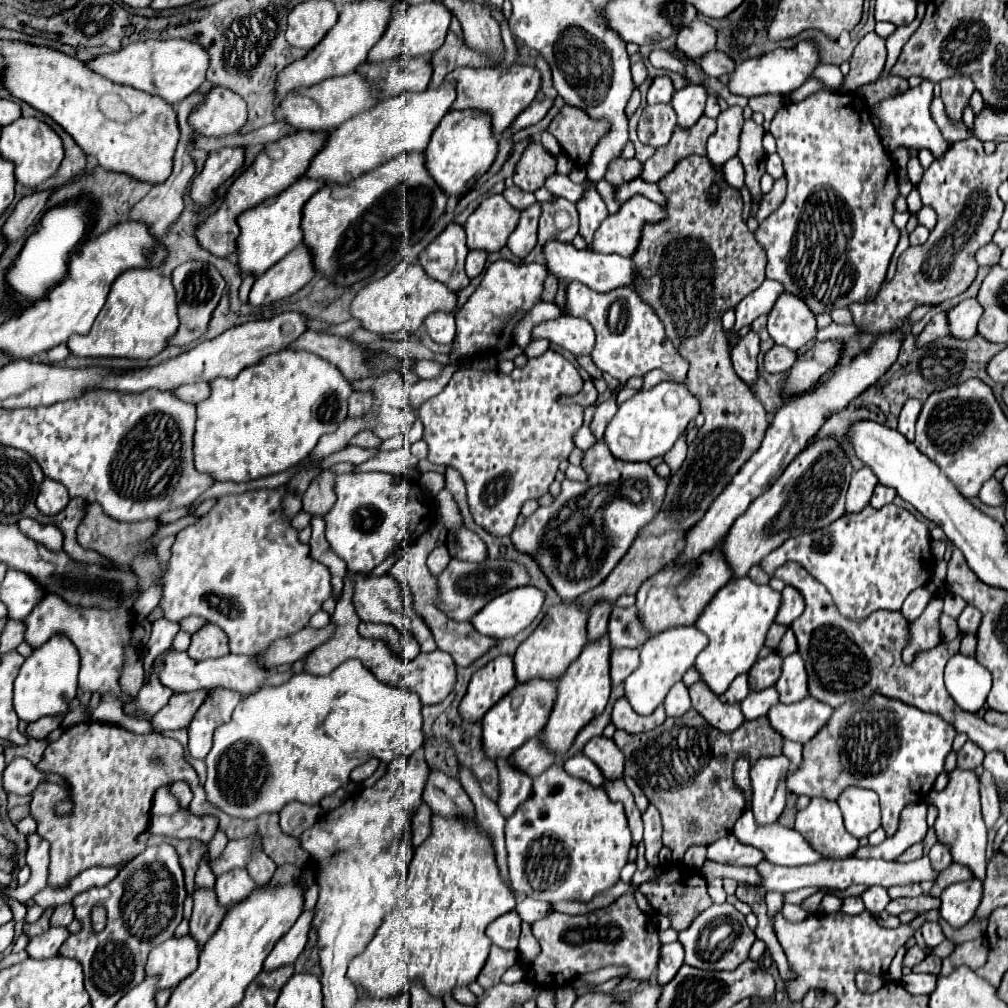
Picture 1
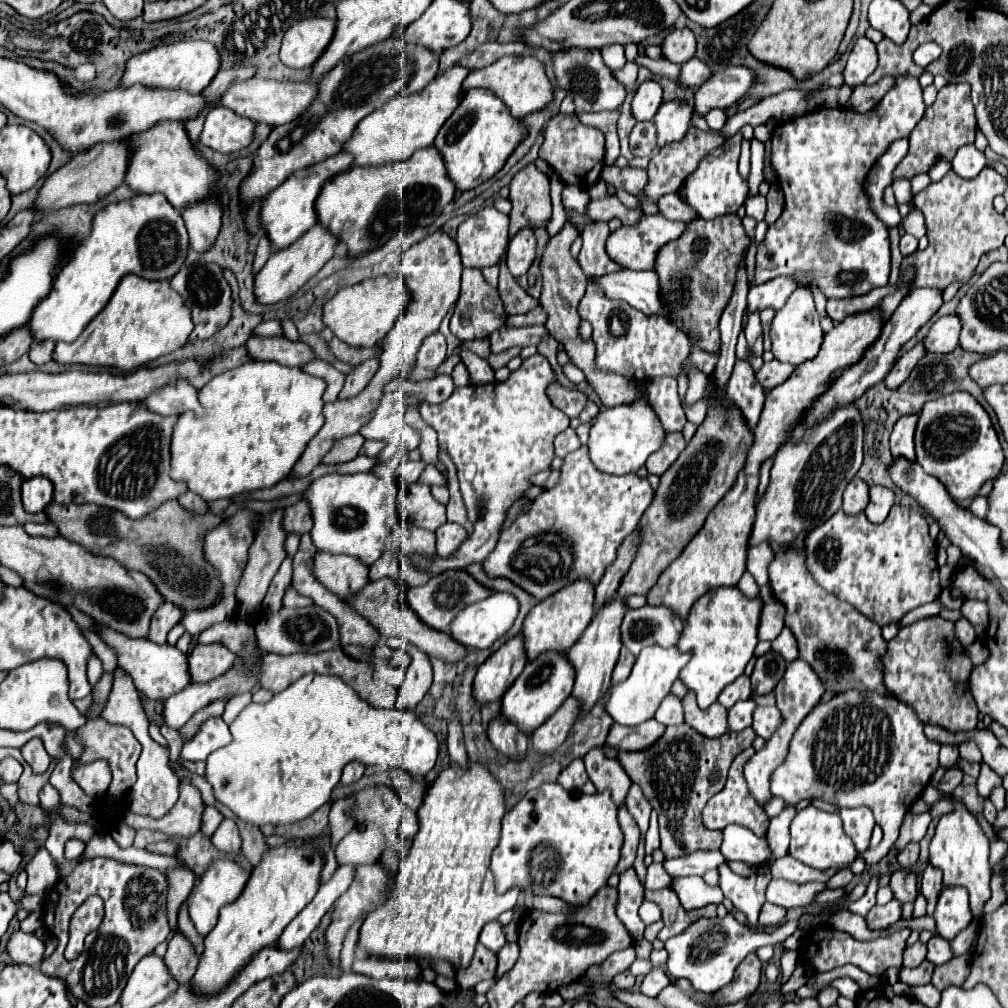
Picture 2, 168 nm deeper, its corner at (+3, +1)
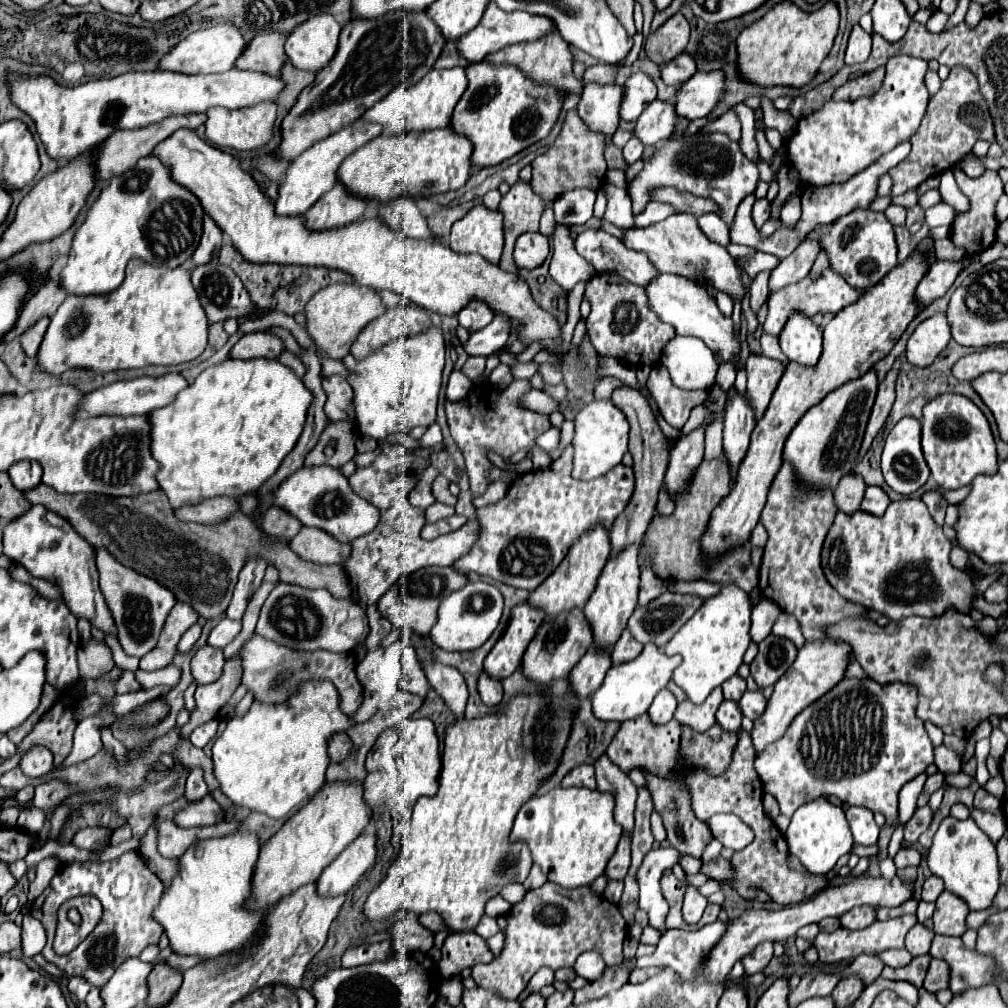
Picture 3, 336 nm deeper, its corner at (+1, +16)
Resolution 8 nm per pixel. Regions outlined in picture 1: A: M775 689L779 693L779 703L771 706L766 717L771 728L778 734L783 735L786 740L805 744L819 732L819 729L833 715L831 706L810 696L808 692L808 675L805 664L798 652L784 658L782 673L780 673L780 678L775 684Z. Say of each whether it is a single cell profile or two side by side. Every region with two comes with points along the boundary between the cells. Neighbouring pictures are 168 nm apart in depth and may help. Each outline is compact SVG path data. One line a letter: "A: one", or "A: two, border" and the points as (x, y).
A: two, border (809, 695), (793, 703), (779, 702)

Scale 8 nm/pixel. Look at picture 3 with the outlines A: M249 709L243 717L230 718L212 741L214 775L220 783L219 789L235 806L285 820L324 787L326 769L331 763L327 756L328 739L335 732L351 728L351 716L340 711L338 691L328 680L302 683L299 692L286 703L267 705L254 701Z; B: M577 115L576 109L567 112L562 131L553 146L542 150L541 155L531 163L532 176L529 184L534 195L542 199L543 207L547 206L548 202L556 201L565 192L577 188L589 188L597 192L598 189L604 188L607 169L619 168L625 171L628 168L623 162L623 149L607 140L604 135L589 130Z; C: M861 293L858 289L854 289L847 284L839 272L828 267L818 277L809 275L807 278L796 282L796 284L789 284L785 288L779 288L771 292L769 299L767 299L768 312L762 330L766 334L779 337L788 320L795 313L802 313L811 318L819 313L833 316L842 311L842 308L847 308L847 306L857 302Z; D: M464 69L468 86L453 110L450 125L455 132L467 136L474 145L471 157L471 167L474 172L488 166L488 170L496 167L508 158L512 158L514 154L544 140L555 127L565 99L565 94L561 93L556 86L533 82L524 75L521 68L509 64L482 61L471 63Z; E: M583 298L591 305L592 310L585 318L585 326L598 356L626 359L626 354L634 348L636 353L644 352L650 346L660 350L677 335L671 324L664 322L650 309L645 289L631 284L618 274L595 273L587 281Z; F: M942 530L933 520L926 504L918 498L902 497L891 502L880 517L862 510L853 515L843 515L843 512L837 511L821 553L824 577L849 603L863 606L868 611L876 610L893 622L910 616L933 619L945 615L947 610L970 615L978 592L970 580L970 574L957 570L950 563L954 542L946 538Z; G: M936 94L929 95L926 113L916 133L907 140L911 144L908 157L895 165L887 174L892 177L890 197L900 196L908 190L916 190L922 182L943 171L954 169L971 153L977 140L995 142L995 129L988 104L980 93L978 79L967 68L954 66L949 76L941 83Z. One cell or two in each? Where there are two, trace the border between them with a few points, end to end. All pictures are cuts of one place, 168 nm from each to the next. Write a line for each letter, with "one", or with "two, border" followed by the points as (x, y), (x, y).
A: one
B: two, border (608, 140), (602, 149), (603, 160), (607, 168)
C: one
D: one
E: one
F: one
G: one

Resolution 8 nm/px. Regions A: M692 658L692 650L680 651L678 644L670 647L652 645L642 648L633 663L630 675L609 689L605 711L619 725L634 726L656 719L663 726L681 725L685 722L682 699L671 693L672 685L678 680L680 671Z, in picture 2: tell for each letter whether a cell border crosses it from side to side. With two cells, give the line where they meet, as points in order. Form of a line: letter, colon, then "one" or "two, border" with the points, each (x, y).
A: two, border (670, 693), (658, 704), (653, 717)

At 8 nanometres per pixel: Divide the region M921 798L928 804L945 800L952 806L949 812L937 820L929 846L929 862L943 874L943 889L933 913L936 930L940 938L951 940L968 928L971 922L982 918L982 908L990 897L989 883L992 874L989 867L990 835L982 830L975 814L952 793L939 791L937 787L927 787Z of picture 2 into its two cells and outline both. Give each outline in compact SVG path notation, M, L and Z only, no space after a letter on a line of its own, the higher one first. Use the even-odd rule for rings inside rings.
M927 787L921 798L928 804L945 800L952 806L949 812L937 820L935 833L929 846L929 862L943 874L943 886L965 887L969 894L973 918L980 920L984 903L991 894L989 886L992 874L989 867L990 835L982 830L975 814L971 813L966 805L960 799L956 799L952 793L939 791L937 787Z
M943 886L933 913L940 938L951 940L975 921L965 887Z

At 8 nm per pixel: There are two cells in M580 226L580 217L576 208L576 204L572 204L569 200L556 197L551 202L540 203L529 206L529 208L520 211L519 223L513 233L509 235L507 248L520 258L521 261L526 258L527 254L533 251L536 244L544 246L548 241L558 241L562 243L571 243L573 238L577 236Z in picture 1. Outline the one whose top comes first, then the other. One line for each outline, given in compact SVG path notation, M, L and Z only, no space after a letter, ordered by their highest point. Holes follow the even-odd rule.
M556 197L551 202L541 203L542 214L538 225L538 244L544 246L548 241L571 243L577 236L580 217L576 204Z
M535 202L529 208L520 211L519 223L513 233L509 235L506 246L521 261L538 244L538 225L541 214L540 202Z

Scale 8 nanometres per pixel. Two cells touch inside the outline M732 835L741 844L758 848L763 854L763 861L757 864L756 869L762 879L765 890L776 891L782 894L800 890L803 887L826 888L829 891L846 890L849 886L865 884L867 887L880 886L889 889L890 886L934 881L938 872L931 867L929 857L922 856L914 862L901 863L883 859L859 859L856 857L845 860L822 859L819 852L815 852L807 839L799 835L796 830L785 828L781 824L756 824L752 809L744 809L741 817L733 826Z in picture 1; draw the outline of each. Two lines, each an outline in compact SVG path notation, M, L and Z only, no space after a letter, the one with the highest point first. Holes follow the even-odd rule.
M744 809L741 817L735 822L733 826L732 835L737 838L741 844L746 844L752 848L758 848L763 854L763 860L777 866L796 867L813 864L822 860L819 852L815 852L811 845L808 844L807 839L799 835L796 830L785 828L781 824L756 824L752 809Z
M922 856L914 862L901 863L898 861L887 861L883 859L859 859L856 857L845 860L822 859L813 864L804 866L787 867L773 865L765 860L757 864L756 869L762 879L765 890L776 891L782 894L800 890L803 887L826 888L829 891L846 890L849 886L865 884L867 887L880 886L889 889L890 886L921 883L934 881L938 872L931 867L929 857Z

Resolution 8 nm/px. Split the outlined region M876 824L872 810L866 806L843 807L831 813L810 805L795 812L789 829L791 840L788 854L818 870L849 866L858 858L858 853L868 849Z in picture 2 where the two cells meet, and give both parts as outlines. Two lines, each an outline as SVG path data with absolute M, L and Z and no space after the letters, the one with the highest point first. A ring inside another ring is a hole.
M812 805L795 812L790 825L790 847L788 854L801 863L818 870L849 866L858 858L854 842L843 831L843 823L837 812L822 811Z
M866 806L843 807L837 810L843 823L843 831L852 839L856 850L864 853L870 843L870 839L876 826L872 810Z

